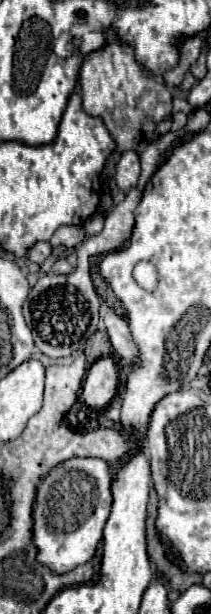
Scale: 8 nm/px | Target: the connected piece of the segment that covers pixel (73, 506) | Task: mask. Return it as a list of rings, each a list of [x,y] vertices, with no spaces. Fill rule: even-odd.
[[[70,458],[40,478],[34,500],[32,536],[38,564],[46,566],[52,574],[66,574],[94,556],[112,506],[110,480],[108,462],[100,458]]]

